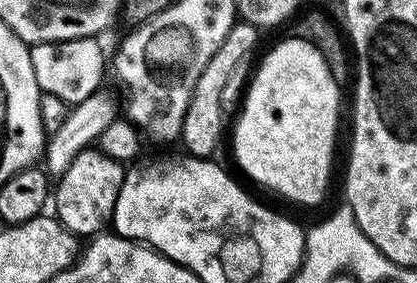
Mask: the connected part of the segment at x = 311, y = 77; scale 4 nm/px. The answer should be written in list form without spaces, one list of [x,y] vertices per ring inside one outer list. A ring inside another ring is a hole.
[[[288,36],[286,40],[273,46],[264,55],[263,62],[261,57],[246,86],[245,96],[233,125],[235,157],[239,160],[240,167],[257,184],[264,185],[267,189],[276,189],[281,196],[288,197],[299,205],[315,205],[326,195],[327,180],[331,177],[331,160],[335,157],[335,132],[339,129],[341,86],[333,79],[325,59],[321,59],[321,51],[317,51],[313,43],[305,43],[293,36]]]

